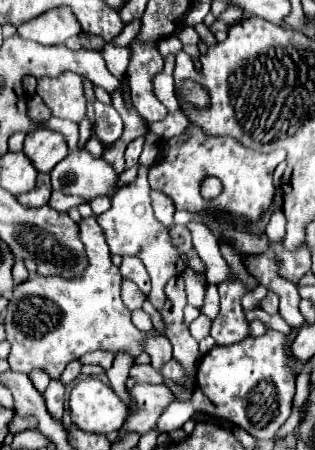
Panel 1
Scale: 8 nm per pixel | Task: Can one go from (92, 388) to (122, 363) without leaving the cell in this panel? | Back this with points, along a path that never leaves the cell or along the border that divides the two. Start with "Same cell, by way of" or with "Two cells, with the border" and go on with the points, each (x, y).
Two cells, with the border (105, 380), (126, 405), (128, 416)

